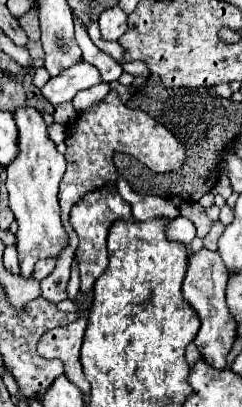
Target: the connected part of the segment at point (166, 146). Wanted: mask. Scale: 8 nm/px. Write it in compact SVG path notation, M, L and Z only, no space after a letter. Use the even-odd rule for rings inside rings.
M111 90L101 104L93 106L93 110L81 112L75 120L67 124L67 136L65 136L65 160L67 170L63 174L63 180L59 184L59 204L61 204L61 222L68 235L68 245L57 258L55 270L41 280L41 292L51 302L61 302L67 298L67 282L71 272L71 260L78 247L78 237L73 230L69 216L71 208L87 194L97 188L103 188L107 184L117 184L117 168L113 164L113 154L129 154L149 166L153 172L175 172L181 168L185 160L185 148L183 144L159 122L155 122L151 116L147 116L141 110L127 108L115 90Z

